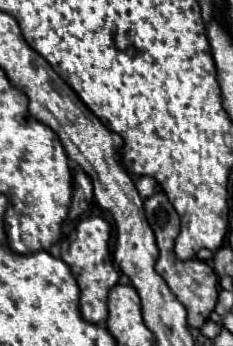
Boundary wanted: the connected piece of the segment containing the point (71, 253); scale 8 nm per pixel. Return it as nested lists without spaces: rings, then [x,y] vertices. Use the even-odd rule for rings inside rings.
[[[87,217],[78,222],[74,232],[61,244],[61,259],[71,267],[81,291],[81,315],[91,323],[103,323],[107,319],[107,295],[119,279],[109,251],[109,239],[111,225],[103,217]]]

